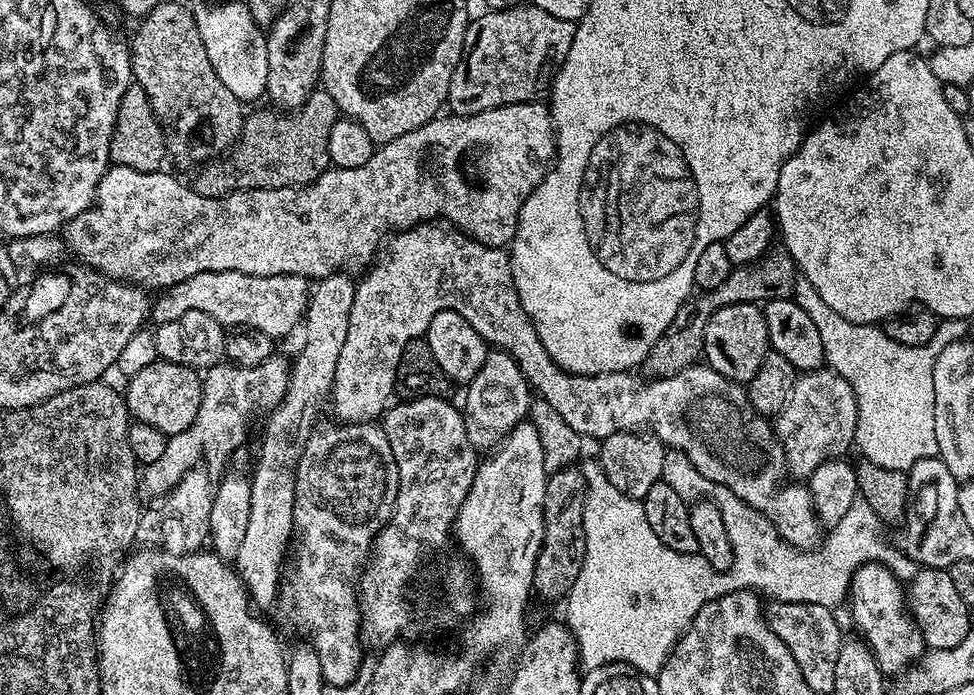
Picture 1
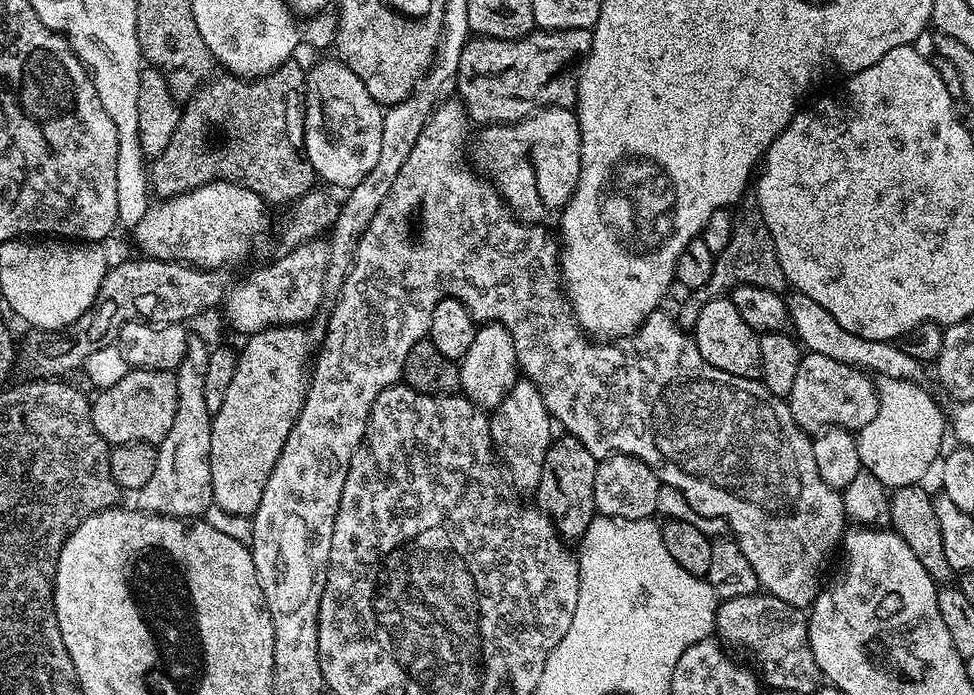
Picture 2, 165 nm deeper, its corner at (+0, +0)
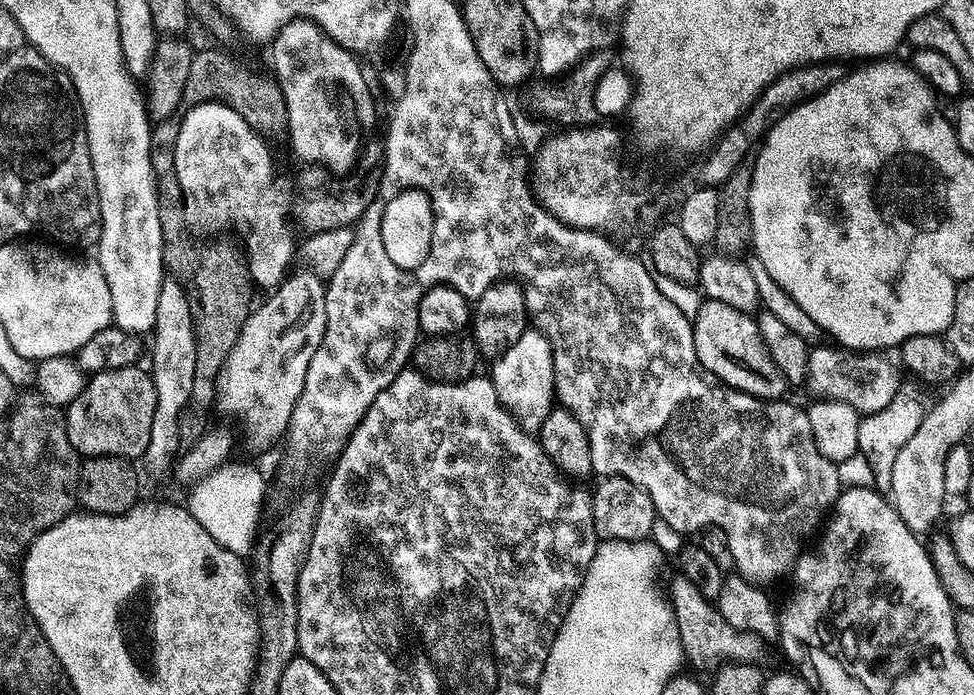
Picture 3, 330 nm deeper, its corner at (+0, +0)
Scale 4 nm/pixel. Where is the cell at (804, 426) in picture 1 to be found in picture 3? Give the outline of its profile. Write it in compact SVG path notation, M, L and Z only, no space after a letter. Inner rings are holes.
M813 347L809 351L806 388L813 392L813 397L846 402L846 406L854 406L854 410L861 414L877 412L894 402L894 398L901 391L901 369L896 369L884 357L887 355L879 351L857 352L851 348L831 347Z

